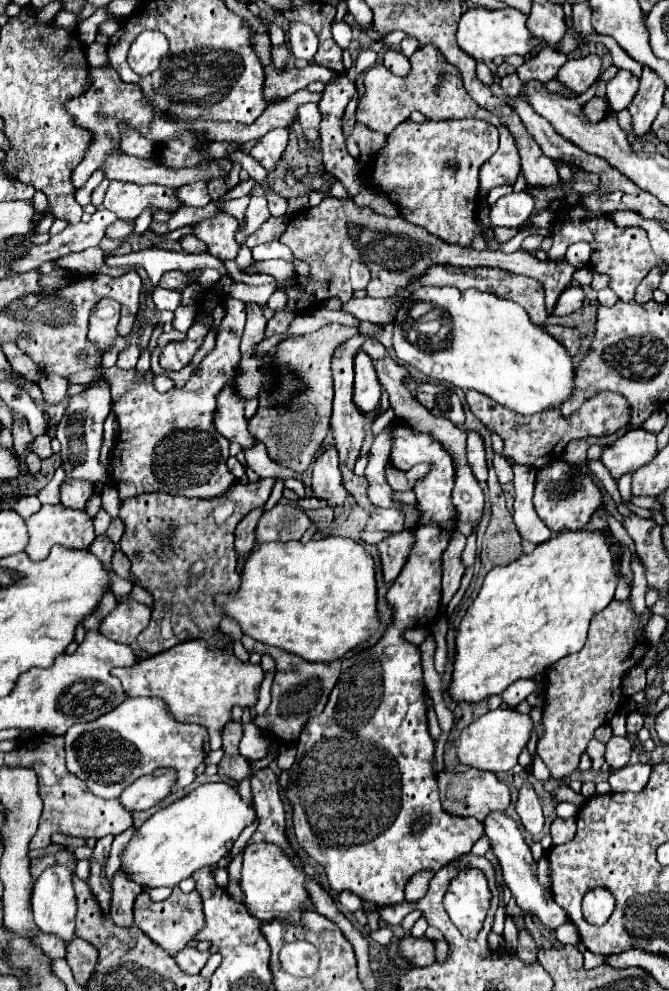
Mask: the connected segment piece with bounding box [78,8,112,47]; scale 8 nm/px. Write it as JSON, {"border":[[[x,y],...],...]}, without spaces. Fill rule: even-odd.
{"border":[[[99,8],[91,17],[87,18],[78,26],[78,38],[85,47],[92,44],[98,33],[100,24],[112,16],[108,16],[106,8]]]}

